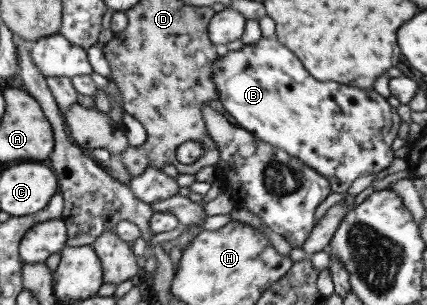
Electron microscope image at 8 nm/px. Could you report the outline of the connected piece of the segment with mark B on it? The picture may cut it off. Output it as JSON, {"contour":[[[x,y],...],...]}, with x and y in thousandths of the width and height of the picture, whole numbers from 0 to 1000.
{"contour":[[[611,121],[600,141],[569,148],[557,164],[518,164],[508,187],[508,200],[504,200],[499,220],[494,220],[494,256],[499,259],[501,279],[508,285],[508,318],[520,351],[527,367],[543,380],[543,390],[550,390],[557,416],[574,423],[585,443],[593,443],[609,462],[630,469],[637,482],[649,482],[651,492],[670,498],[674,511],[693,515],[707,538],[721,544],[726,557],[735,557],[735,564],[754,577],[754,584],[763,580],[768,603],[773,603],[773,623],[780,633],[799,636],[810,630],[820,603],[843,577],[862,577],[869,567],[881,570],[895,557],[904,557],[923,521],[913,472],[923,462],[927,426],[939,400],[937,387],[932,387],[932,374],[927,374],[925,351],[916,351],[904,334],[904,325],[876,302],[874,292],[850,295],[787,269],[747,269],[712,226],[705,200],[646,125],[628,128]]]}

